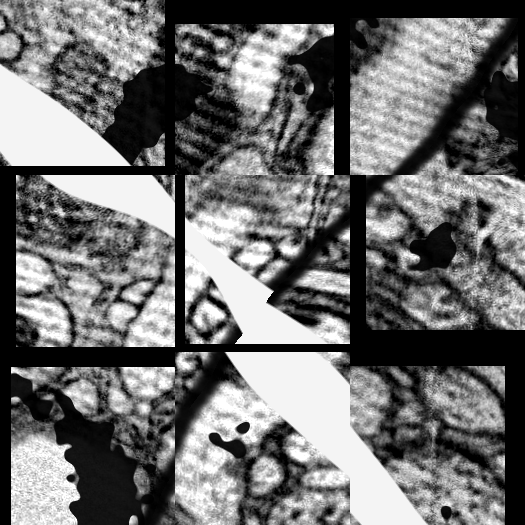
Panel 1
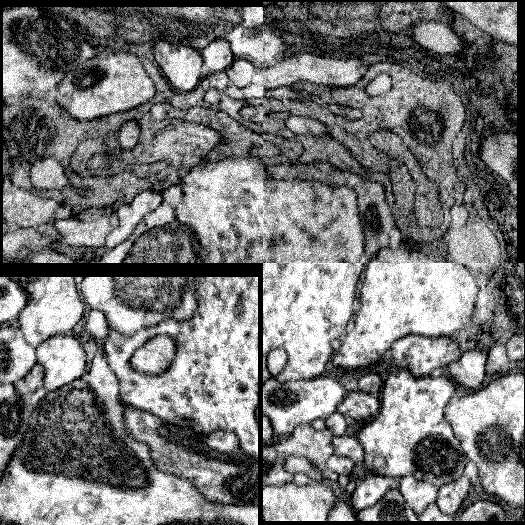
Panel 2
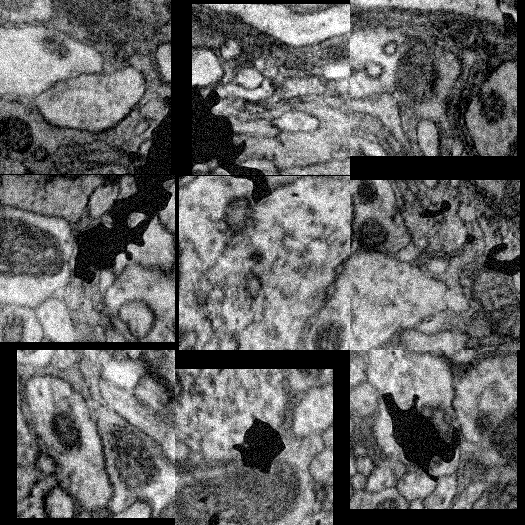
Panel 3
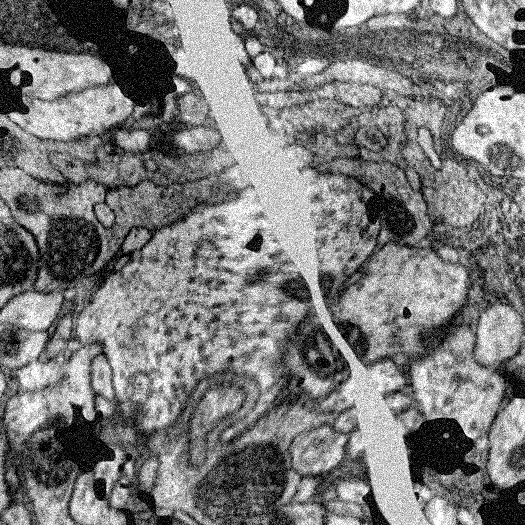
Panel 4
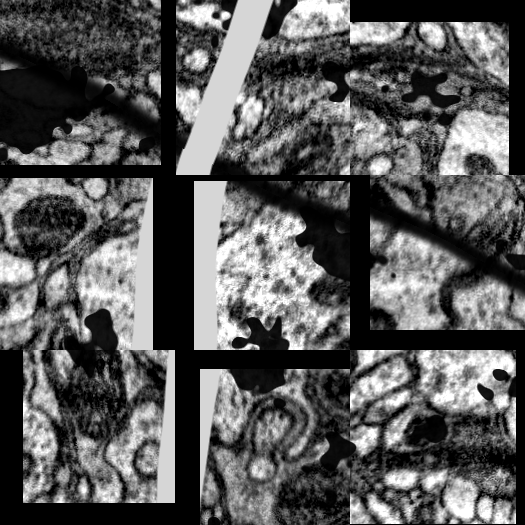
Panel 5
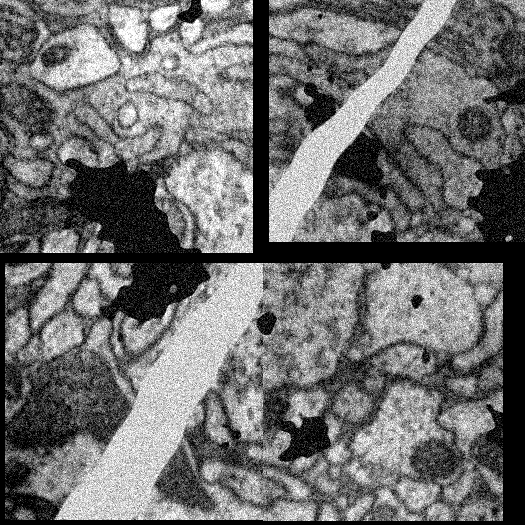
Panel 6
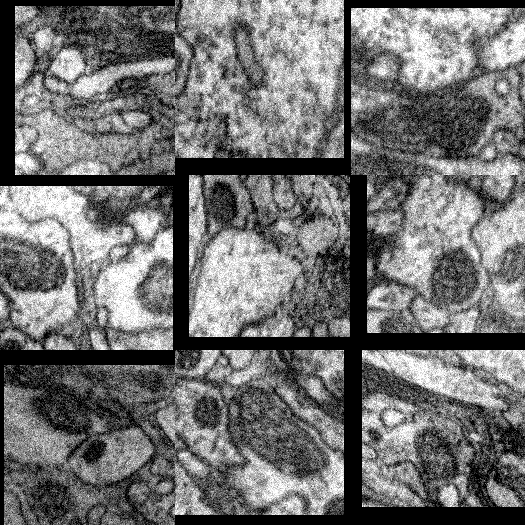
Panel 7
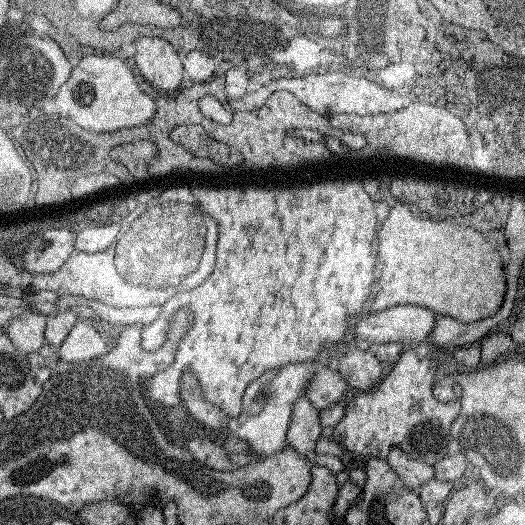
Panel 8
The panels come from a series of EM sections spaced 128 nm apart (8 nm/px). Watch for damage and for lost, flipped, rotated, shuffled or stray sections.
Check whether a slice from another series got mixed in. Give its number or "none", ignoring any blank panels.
1

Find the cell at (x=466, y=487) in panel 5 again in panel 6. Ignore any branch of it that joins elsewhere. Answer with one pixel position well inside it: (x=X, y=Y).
(x=418, y=496)

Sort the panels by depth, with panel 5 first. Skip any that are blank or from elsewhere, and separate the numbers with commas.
5, 4, 3, 7, 2, 6, 8

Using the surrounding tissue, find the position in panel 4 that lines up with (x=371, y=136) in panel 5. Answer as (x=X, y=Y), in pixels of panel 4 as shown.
(x=394, y=99)

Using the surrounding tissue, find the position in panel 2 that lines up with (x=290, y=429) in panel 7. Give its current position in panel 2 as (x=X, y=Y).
(x=102, y=451)

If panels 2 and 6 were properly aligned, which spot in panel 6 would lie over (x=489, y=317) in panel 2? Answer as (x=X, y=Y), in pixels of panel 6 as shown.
(x=482, y=337)

